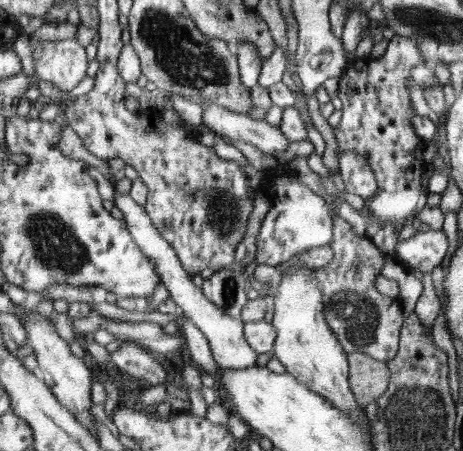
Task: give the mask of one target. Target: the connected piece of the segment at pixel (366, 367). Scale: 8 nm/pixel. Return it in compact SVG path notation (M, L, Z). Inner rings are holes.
M364 353L348 354L350 388L362 407L384 394L390 380L387 362Z

